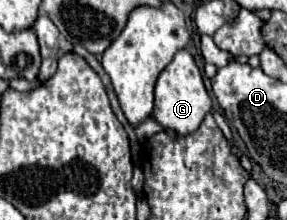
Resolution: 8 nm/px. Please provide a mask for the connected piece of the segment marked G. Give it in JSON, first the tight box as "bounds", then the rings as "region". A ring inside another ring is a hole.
{"bounds":[152,50,212,134],"region":[[[180,50],[174,60],[162,70],[158,82],[156,82],[156,104],[152,118],[164,126],[166,130],[174,130],[176,134],[190,134],[196,132],[202,124],[204,116],[212,110],[212,98],[204,88],[202,74],[188,50]]]}

